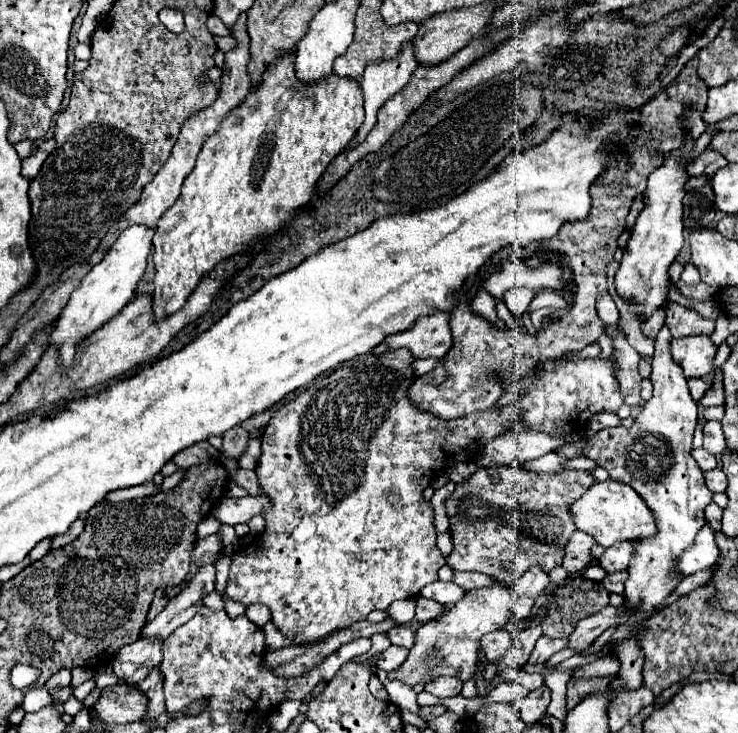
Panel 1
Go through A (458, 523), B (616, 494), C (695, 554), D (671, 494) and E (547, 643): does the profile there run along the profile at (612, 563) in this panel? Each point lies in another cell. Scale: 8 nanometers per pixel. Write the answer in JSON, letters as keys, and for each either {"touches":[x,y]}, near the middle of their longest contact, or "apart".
{"A":"apart","B":{"touches":[617,542]},"C":"apart","D":{"touches":[629,560]},"E":"apart"}

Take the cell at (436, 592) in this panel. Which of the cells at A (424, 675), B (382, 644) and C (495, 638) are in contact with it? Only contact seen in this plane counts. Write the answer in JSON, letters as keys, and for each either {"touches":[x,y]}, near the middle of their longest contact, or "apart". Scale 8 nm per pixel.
{"A":{"touches":[456,601]},"B":"apart","C":"apart"}

